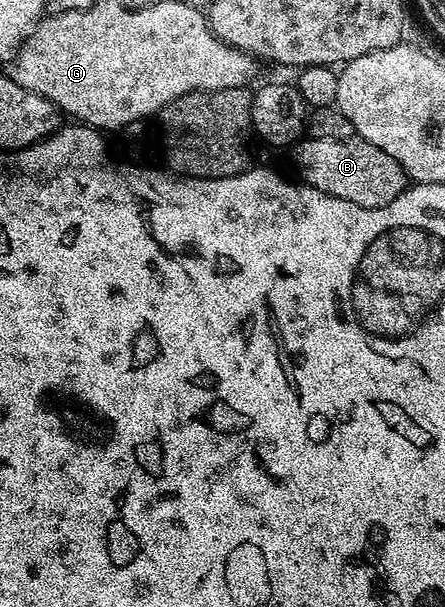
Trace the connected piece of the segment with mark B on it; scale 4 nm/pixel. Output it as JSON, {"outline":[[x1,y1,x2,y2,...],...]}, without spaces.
{"outline":[[320,137,303,138,293,144,294,167,298,170,297,178,309,187,320,189,332,197,352,201,361,207,383,207,388,205,408,186,406,170,396,161,372,143,360,138,329,139]]}

